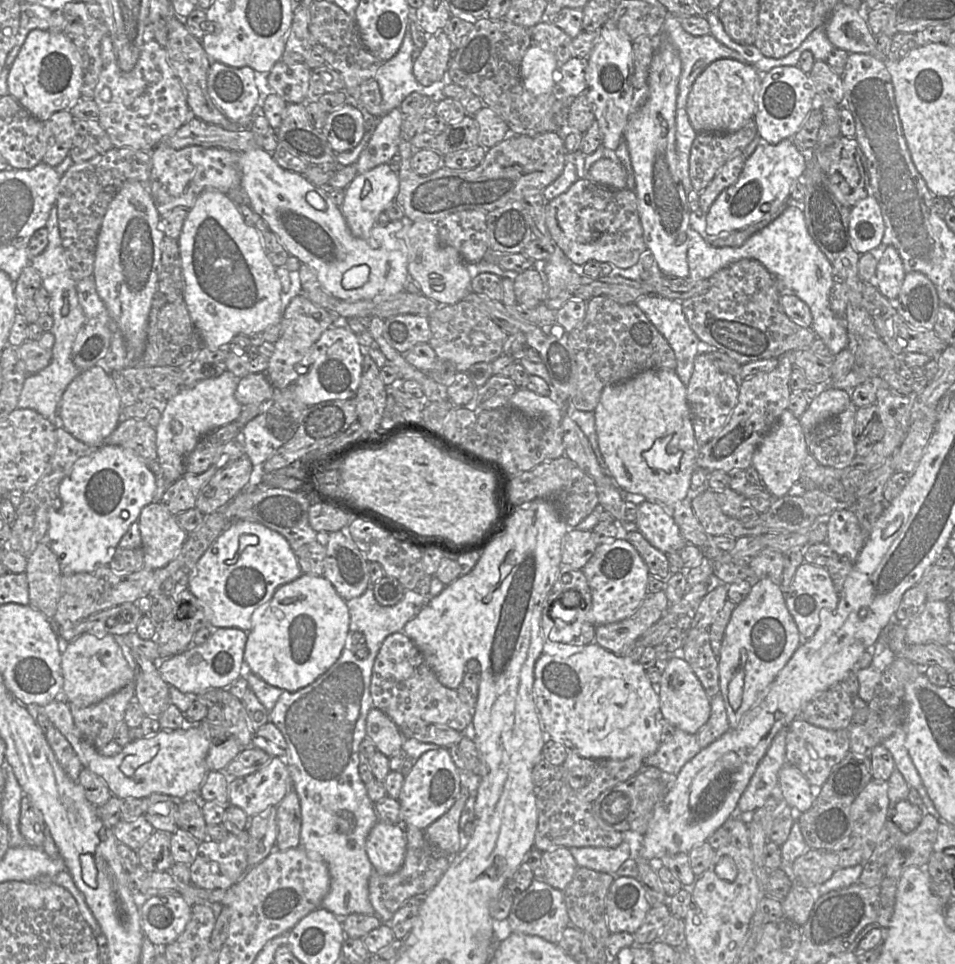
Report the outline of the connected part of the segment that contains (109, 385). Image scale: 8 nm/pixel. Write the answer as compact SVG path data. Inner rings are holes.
M100 365L80 371L63 393L59 420L72 436L90 447L99 447L120 423L122 405L111 377Z

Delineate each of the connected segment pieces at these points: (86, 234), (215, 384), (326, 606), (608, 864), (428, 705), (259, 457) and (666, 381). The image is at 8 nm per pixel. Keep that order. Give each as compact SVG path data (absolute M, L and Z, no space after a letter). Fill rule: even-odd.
M113 146L105 153L99 154L90 160L73 163L61 176L56 199L59 232L71 276L77 283L83 278L93 276L98 233L108 205L129 180L139 181L148 187L150 170L151 151Z
M226 370L220 376L202 380L193 387L182 387L166 402L155 429L158 460L168 482L172 483L183 475L188 456L204 435L238 419L242 408L235 397L238 381L239 378Z
M302 574L281 586L266 603L265 613L248 632L244 650L245 667L267 684L282 691L295 692L313 683L341 656L350 630L350 612L345 601L324 576Z
M627 840L617 847L572 847L569 848L578 867L586 867L595 871L616 876L620 866L631 856L631 848Z
M404 631L393 633L384 640L373 666L370 693L372 708L383 711L403 734L404 729L420 729L428 724L446 725L465 733L474 716L457 690L441 684Z
M261 413L251 419L241 429L241 441L244 454L253 466L263 466L272 454L282 446L268 430L266 413Z
M645 370L628 380L606 386L594 414L605 472L625 494L641 495L669 511L687 497L692 473L697 466L698 444L687 401L687 387L676 370Z

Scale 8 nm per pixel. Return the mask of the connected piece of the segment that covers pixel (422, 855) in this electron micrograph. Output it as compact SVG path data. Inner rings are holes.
M404 825L404 829L407 839L406 855L400 870L391 875L383 875L373 869L369 878L370 901L382 923L389 923L396 911L410 898L430 892L450 864L451 858L427 841L424 830L412 825Z

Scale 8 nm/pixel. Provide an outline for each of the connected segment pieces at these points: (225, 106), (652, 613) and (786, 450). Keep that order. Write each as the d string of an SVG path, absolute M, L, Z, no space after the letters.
M211 62L207 76L208 92L215 105L238 126L249 126L252 118L262 112L259 107L263 74L257 74L250 67L232 67L221 62Z
M664 590L648 592L632 616L619 622L597 625L595 642L612 653L624 655L632 643L659 621L669 606Z
M789 408L785 409L776 424L762 438L757 446L752 465L758 472L761 483L773 498L781 498L790 492L805 492L800 484L800 474L803 463L809 450L806 442L806 434L800 423Z

